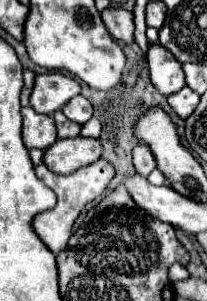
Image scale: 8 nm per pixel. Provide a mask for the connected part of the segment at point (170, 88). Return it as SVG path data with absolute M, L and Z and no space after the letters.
M150 45L148 49L148 65L150 65L150 79L152 85L162 93L162 95L172 95L180 91L186 81L184 81L184 71L182 65L166 51L166 47L160 45Z

